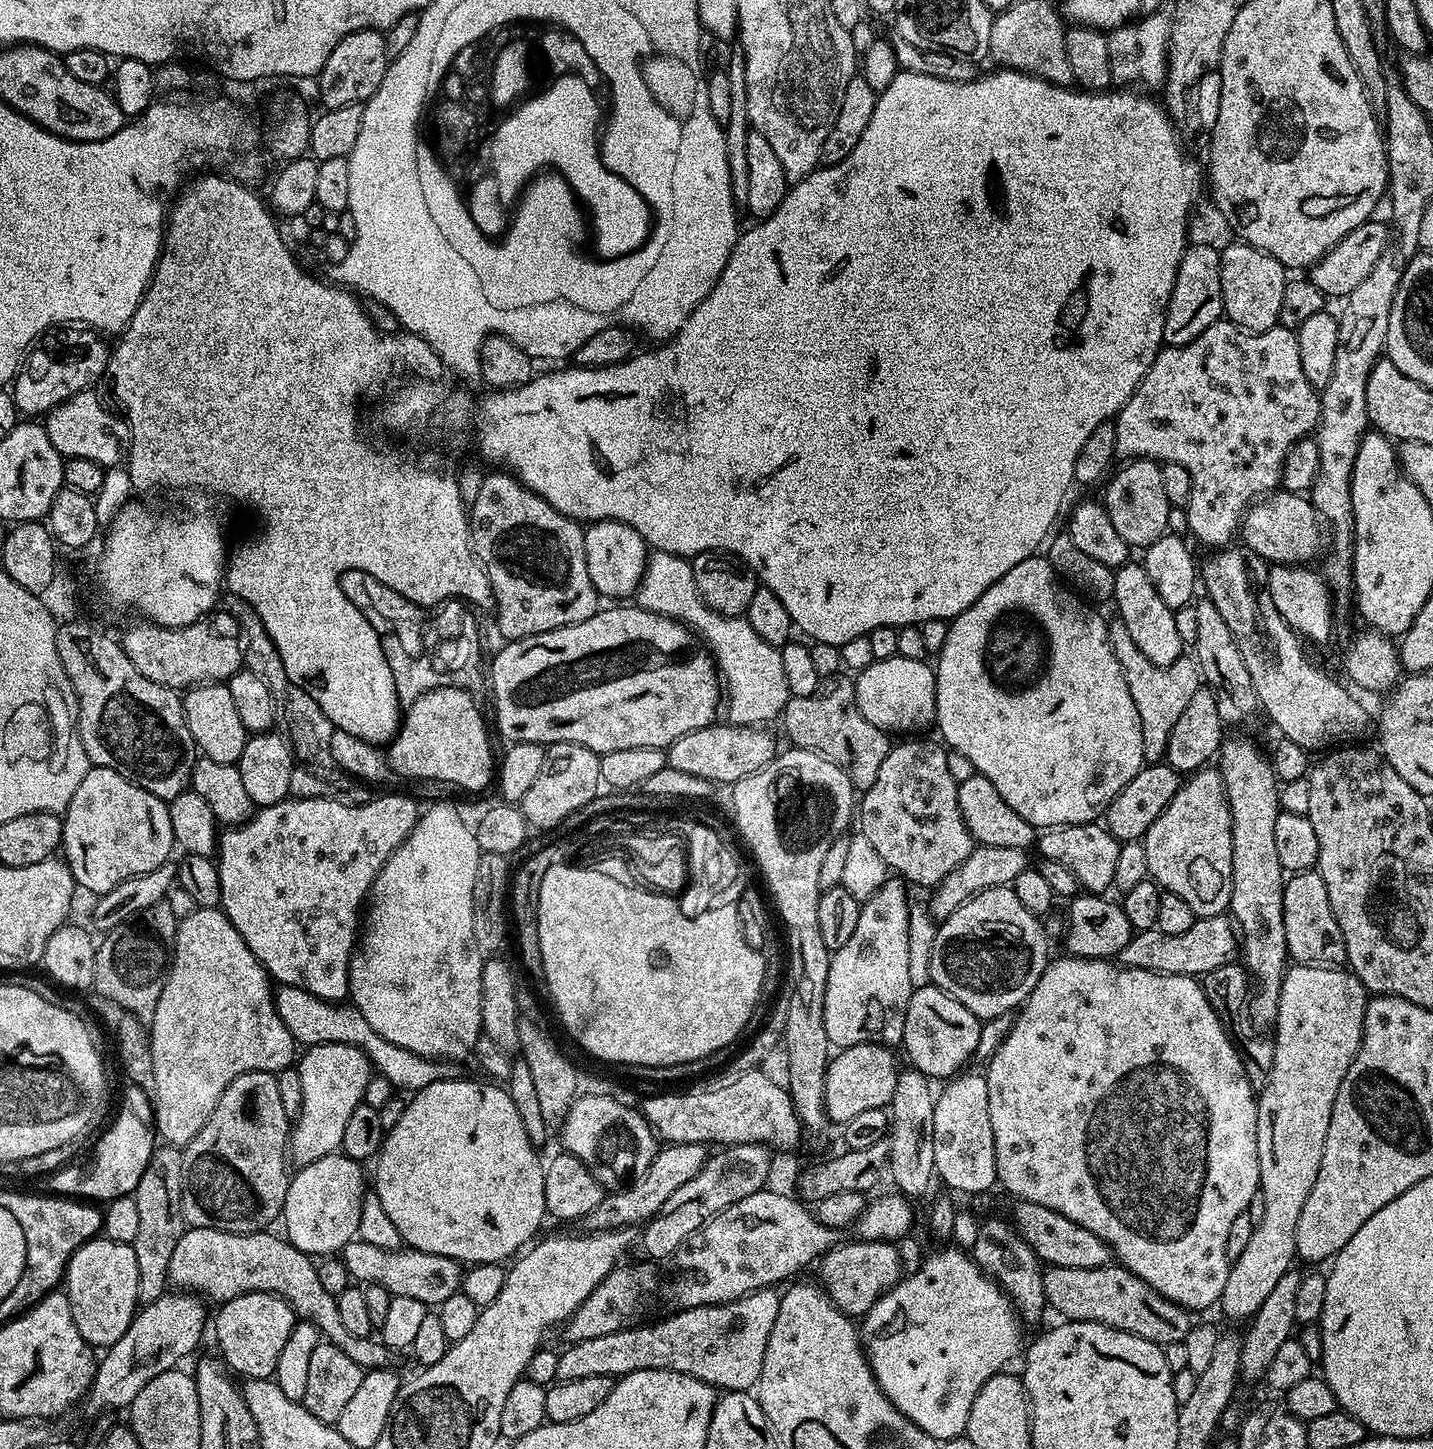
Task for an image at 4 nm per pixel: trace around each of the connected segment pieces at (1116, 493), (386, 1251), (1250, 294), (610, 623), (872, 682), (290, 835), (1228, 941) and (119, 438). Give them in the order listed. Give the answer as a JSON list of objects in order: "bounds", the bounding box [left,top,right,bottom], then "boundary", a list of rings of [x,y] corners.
[{"bounds":[1102,458,1170,550],"boundary":[[[1132,458],[1125,464],[1128,464],[1125,468],[1117,467],[1111,473],[1107,481],[1108,489],[1102,495],[1102,503],[1110,522],[1114,522],[1114,530],[1118,530],[1118,534],[1122,534],[1124,541],[1133,549],[1143,550],[1158,542],[1158,538],[1169,531],[1170,505],[1166,489],[1162,486],[1162,467],[1157,461]]]},{"bounds":[340,1238,464,1308],"boundary":[[[357,1238],[342,1249],[340,1258],[347,1266],[351,1279],[382,1285],[389,1295],[415,1298],[430,1308],[437,1307],[458,1292],[463,1283],[464,1270],[459,1261],[416,1249],[380,1247]]]},{"bounds":[1220,242,1286,332],"boundary":[[[1243,242],[1235,243],[1220,254],[1224,316],[1246,332],[1265,332],[1280,323],[1286,269],[1270,254]]]},{"bounds":[490,607,722,754],"boundary":[[[601,607],[586,622],[578,622],[570,626],[562,626],[558,630],[550,630],[542,634],[527,636],[521,640],[509,640],[503,646],[504,649],[497,654],[490,664],[490,688],[492,684],[492,700],[496,703],[496,728],[512,744],[530,742],[532,744],[560,744],[563,740],[571,744],[581,744],[590,750],[601,754],[614,750],[630,750],[630,746],[654,746],[667,749],[682,734],[690,734],[690,730],[706,728],[713,723],[716,707],[722,704],[722,680],[718,675],[718,669],[709,653],[701,650],[693,656],[688,656],[692,648],[694,633],[685,624],[679,624],[669,616],[659,616],[656,612],[639,613],[636,632],[632,632],[632,612],[628,608],[604,608]]]},{"bounds":[855,655,936,734],"boundary":[[[895,655],[877,660],[855,677],[856,701],[862,716],[879,729],[895,734],[912,734],[935,721],[936,675],[935,669],[924,660],[902,659]]]},{"bounds":[214,796,422,1002],"boundary":[[[332,796],[306,798],[305,800],[289,798],[265,808],[257,807],[254,815],[245,820],[243,824],[225,827],[219,833],[218,851],[214,859],[220,883],[220,908],[226,914],[226,918],[230,918],[234,930],[242,934],[246,946],[250,946],[250,950],[256,955],[258,962],[267,970],[273,981],[305,988],[307,992],[323,1000],[344,1002],[349,999],[348,964],[352,960],[352,953],[358,942],[358,917],[365,907],[372,883],[388,860],[389,854],[410,835],[422,815],[421,809],[416,809],[415,802],[408,796],[379,796],[367,800],[365,804],[351,802],[343,804],[342,801]]]},{"bounds":[1118,915,1238,977],"boundary":[[[1227,915],[1198,918],[1186,934],[1162,934],[1158,927],[1145,932],[1136,932],[1122,946],[1118,957],[1119,963],[1126,968],[1145,968],[1166,974],[1179,976],[1203,977],[1205,972],[1229,963],[1238,952],[1238,932],[1233,921]]]},{"bounds":[43,390,132,469],"boundary":[[[92,390],[79,392],[66,403],[51,408],[43,421],[46,434],[50,442],[54,442],[54,450],[58,450],[65,458],[90,458],[90,462],[98,462],[105,469],[123,465],[128,448],[132,445],[128,425],[124,422],[112,424],[111,414],[100,405],[100,400],[94,393]]]}]

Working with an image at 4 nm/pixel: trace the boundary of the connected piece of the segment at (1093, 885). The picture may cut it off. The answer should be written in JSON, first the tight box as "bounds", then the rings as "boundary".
{"bounds":[1038,822,1121,894],"boundary":[[[1100,822],[1067,824],[1061,828],[1049,828],[1041,831],[1038,836],[1038,849],[1040,848],[1041,857],[1070,870],[1077,885],[1088,894],[1104,894],[1112,888],[1120,846],[1121,841],[1112,837]]]}

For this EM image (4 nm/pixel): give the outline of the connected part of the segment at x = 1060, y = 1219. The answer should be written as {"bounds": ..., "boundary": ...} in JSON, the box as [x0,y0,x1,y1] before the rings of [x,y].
{"bounds":[1015,1201,1113,1268],"boundary":[[[1019,1201],[1015,1205],[1015,1227],[1020,1236],[1034,1250],[1034,1254],[1045,1265],[1053,1268],[1103,1268],[1113,1259],[1112,1249],[1098,1234],[1086,1230],[1086,1226],[1078,1226],[1078,1222],[1070,1222],[1058,1210],[1050,1210],[1050,1206],[1038,1206],[1038,1202]]]}

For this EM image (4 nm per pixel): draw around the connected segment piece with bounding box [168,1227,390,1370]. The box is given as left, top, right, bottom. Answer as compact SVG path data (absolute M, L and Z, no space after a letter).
M185 1227L174 1254L170 1257L168 1279L177 1289L191 1290L209 1301L233 1300L247 1292L273 1292L292 1307L301 1321L315 1326L327 1343L338 1346L342 1354L365 1370L383 1368L389 1363L390 1350L372 1336L355 1336L346 1330L338 1315L336 1297L326 1292L319 1277L317 1261L298 1250L283 1235L275 1231L223 1232L213 1228Z

